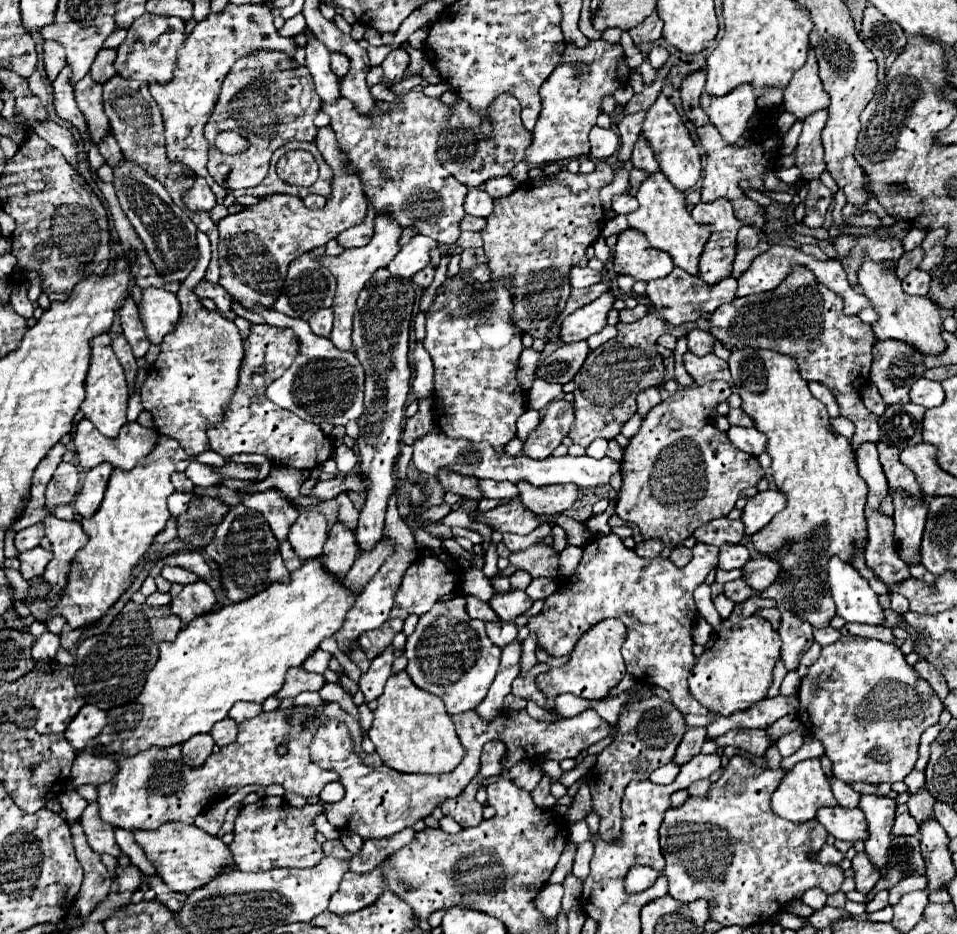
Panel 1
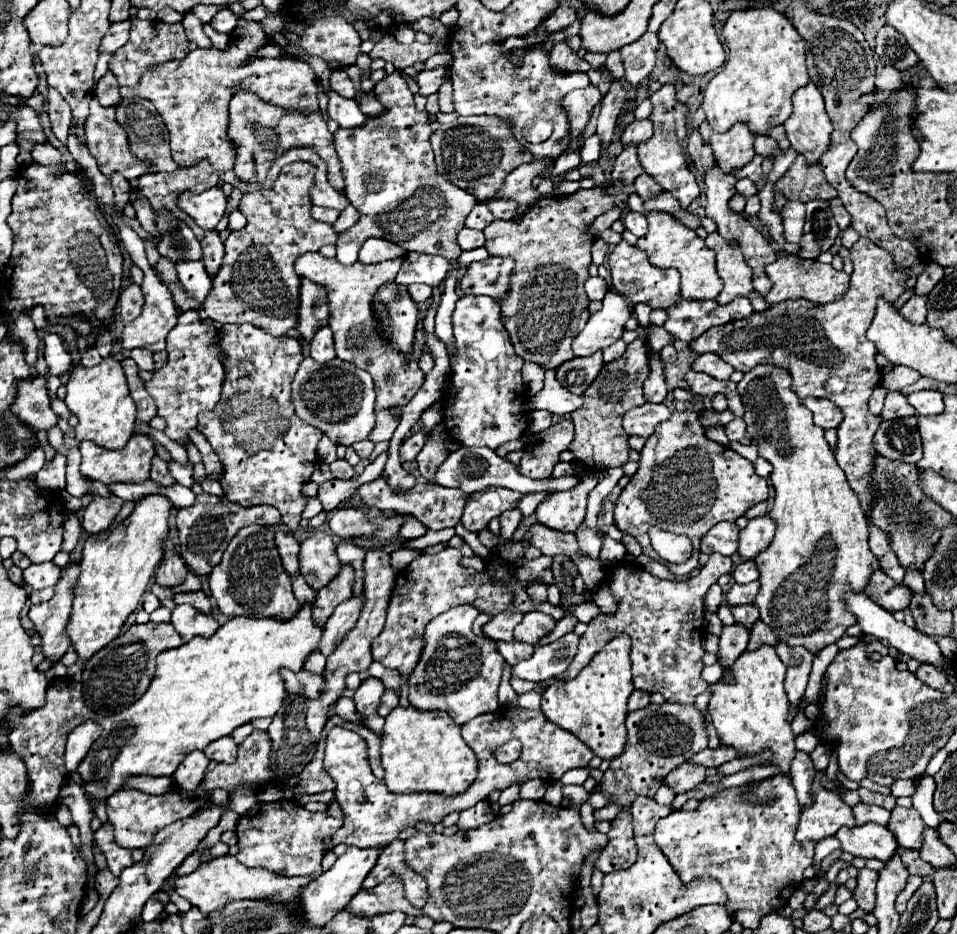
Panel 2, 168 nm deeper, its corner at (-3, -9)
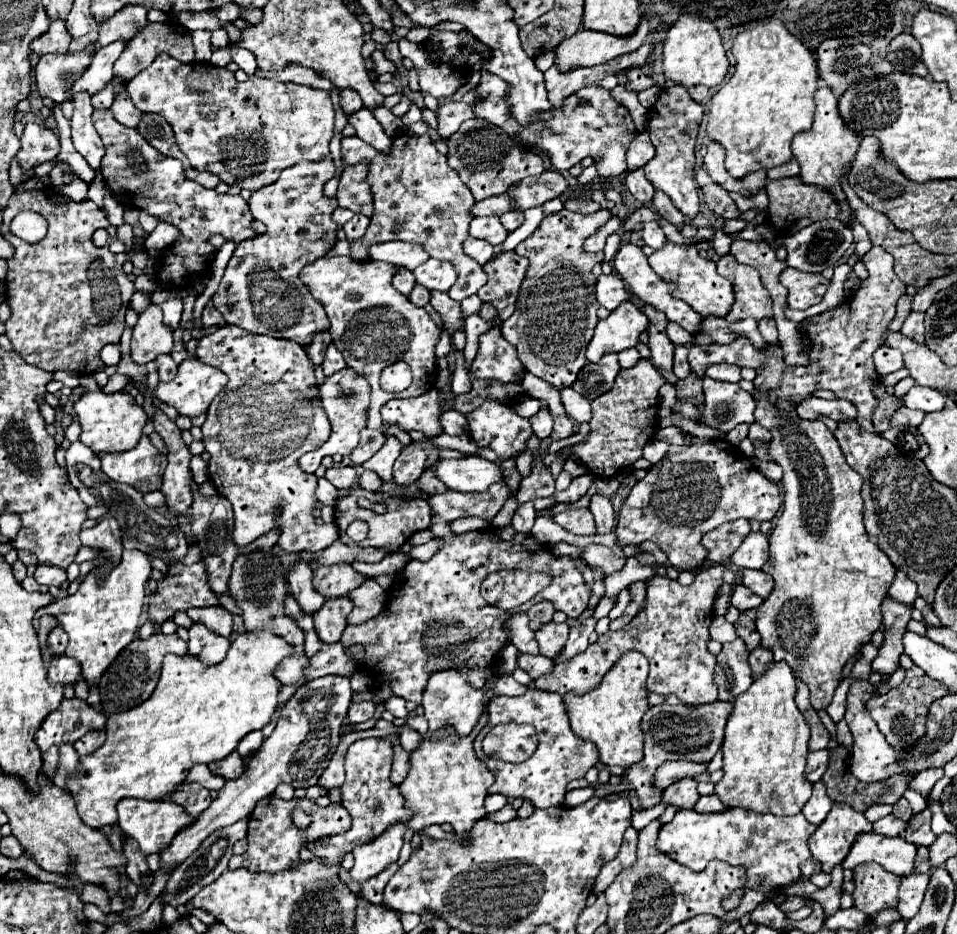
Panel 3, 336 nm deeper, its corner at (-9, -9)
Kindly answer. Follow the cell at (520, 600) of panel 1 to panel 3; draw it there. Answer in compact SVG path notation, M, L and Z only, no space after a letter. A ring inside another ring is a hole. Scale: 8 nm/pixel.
M549 621L549 623L541 625L541 627L535 631L535 639L537 639L537 643L539 643L539 653L551 659L553 655L557 655L557 651L561 651L561 647L563 647L565 641L567 641L567 635L569 635L567 623Z

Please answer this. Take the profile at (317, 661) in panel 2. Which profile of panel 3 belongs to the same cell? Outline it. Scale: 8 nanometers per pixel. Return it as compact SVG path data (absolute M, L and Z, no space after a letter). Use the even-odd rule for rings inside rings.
M315 631L305 633L305 655L311 657L311 655L315 655L319 649L321 649L321 639L317 637L317 633L315 633Z

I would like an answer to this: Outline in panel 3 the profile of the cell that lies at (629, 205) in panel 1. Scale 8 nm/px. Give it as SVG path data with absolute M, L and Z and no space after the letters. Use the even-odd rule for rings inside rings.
M647 221L647 223L643 223L641 237L643 237L645 245L649 245L651 249L657 249L657 247L661 247L661 243L665 243L665 235L663 235L661 227L659 227L655 221Z

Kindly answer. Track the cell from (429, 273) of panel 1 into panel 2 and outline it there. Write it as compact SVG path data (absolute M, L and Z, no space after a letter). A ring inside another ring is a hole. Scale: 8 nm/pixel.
M409 285L409 295L415 303L423 303L431 297L431 287L427 287L427 285Z

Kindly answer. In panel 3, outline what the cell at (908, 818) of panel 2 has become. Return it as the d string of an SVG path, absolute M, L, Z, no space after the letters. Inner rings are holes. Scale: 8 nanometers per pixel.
M923 809L919 813L913 813L913 817L907 821L903 837L915 845L929 847L937 839L937 835L931 831L931 811Z

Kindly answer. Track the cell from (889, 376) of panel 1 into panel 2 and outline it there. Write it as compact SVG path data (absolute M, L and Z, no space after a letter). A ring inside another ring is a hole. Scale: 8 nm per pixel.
M897 391L887 393L885 407L881 411L883 419L899 419L899 417L911 417L911 415L915 415L915 409L907 403L905 395L901 395Z

